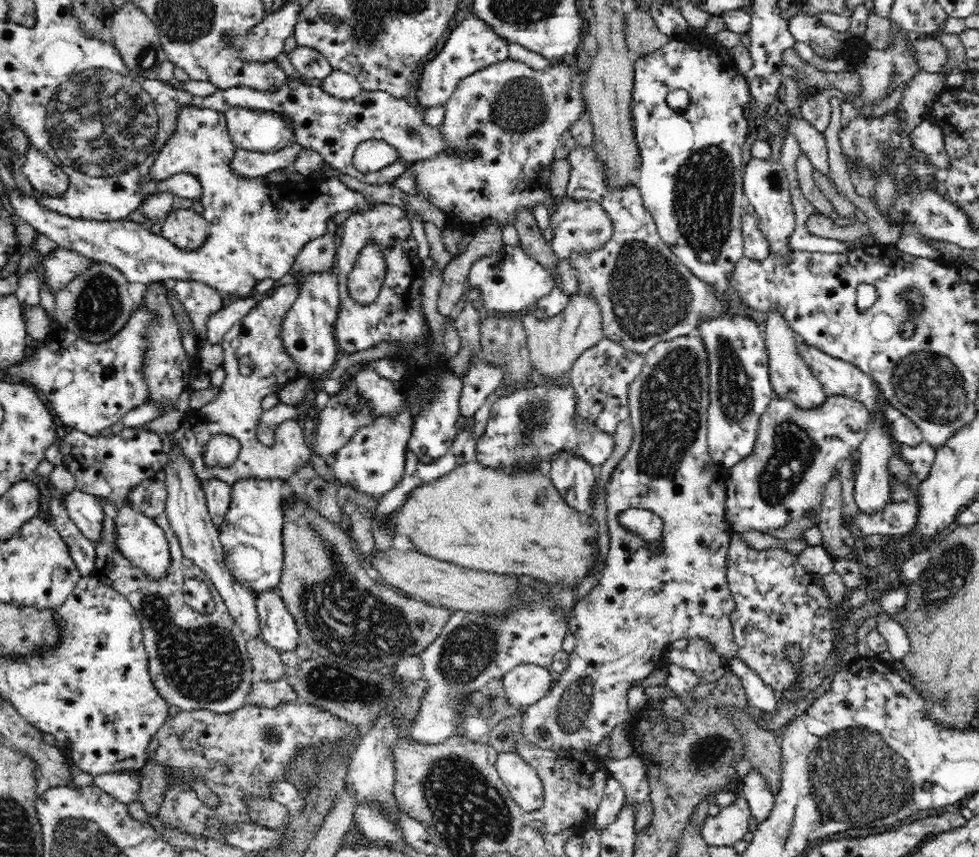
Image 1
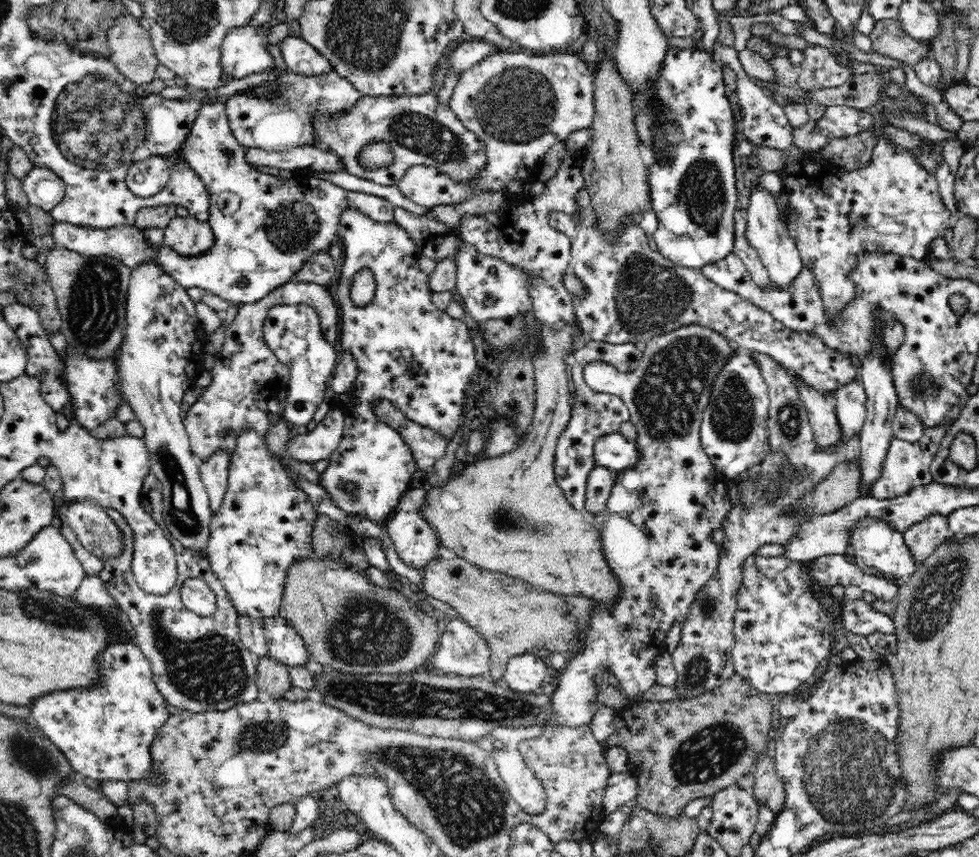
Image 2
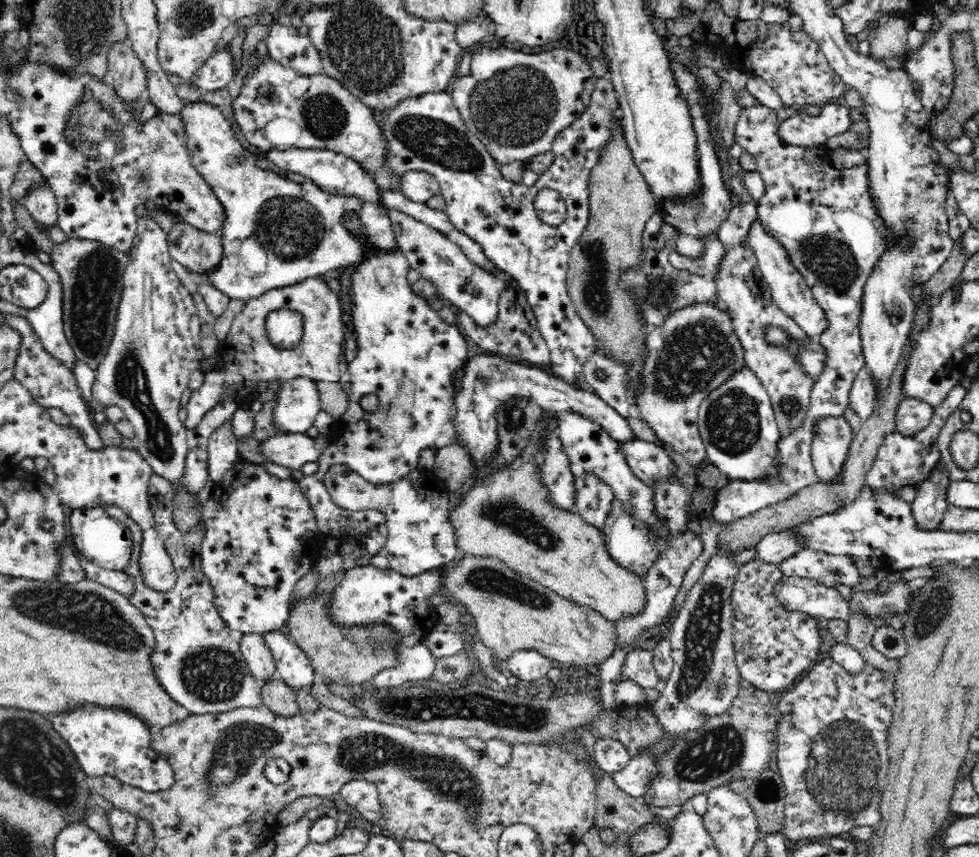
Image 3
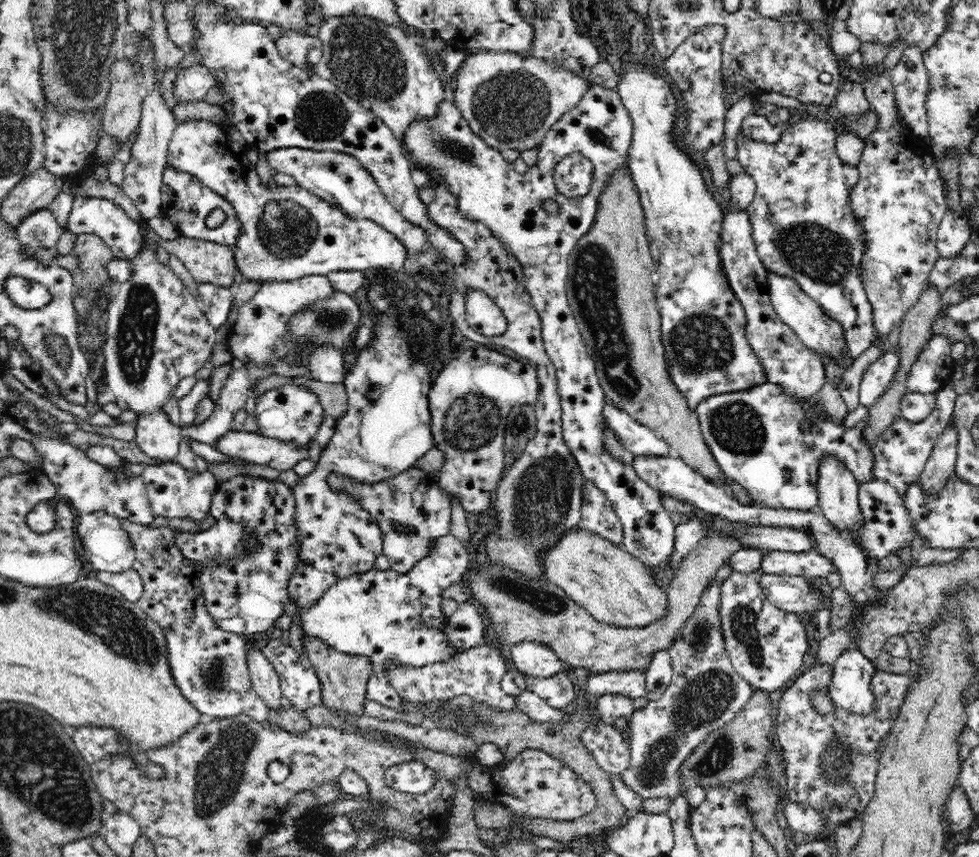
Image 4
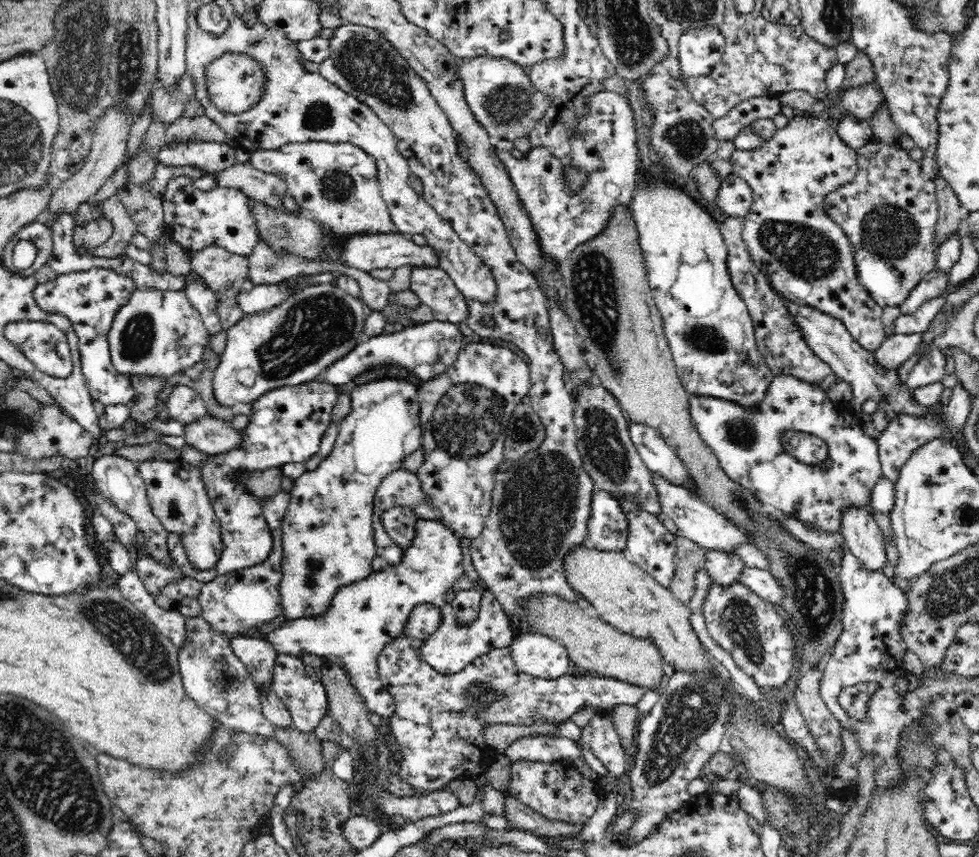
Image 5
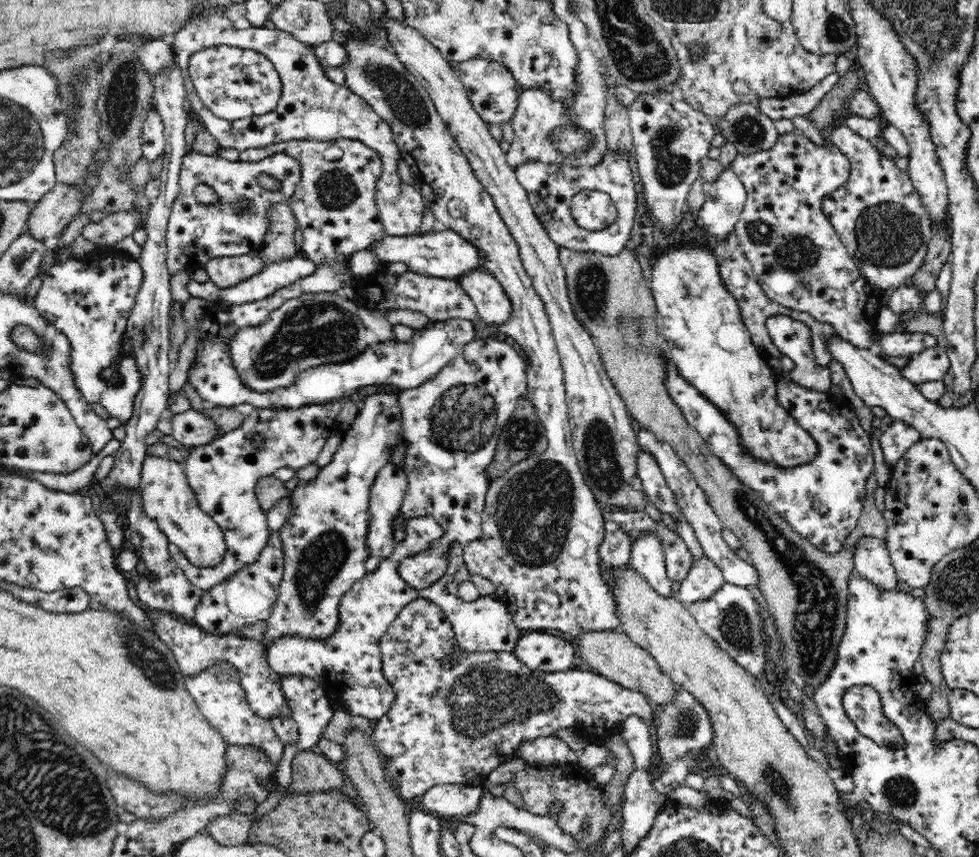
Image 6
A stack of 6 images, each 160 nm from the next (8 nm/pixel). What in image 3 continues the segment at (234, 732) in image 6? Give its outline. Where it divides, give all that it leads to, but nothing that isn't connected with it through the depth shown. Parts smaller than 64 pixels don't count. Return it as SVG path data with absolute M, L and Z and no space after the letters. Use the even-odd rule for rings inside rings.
M226 388L226 396L212 408L210 412L206 412L204 419L194 430L187 429L186 440L188 445L188 454L186 458L186 471L180 483L170 483L168 480L162 479L158 474L153 474L150 478L149 498L151 509L153 510L154 525L153 528L164 539L164 547L168 551L168 555L172 559L172 564L176 569L177 581L174 588L167 591L154 591L149 589L145 579L142 578L140 569L139 556L141 555L141 544L144 538L142 529L128 516L122 509L114 506L104 507L104 510L110 515L114 516L119 521L122 521L126 530L130 532L132 538L132 554L127 567L123 570L129 574L134 581L134 592L129 602L134 604L141 610L146 622L152 627L156 644L152 654L153 669L156 670L157 681L161 683L162 688L178 703L186 707L192 715L205 715L208 713L221 713L238 707L257 707L263 703L261 697L261 688L256 682L256 678L250 673L246 661L241 653L241 638L244 634L228 628L226 621L222 620L218 609L214 605L215 594L212 585L208 582L208 577L202 572L202 565L199 560L201 542L204 540L206 534L206 524L200 518L199 530L194 533L180 533L176 529L176 523L173 519L174 498L180 492L188 492L196 496L204 487L208 475L208 455L207 446L210 440L210 434L214 428L218 428L222 422L226 422L238 410L238 402L233 398L233 391Z

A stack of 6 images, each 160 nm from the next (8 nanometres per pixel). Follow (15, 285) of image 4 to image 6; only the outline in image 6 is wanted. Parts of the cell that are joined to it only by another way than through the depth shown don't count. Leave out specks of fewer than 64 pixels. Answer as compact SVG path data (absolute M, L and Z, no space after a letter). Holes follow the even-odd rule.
M98 246L91 256L68 259L47 269L38 294L32 302L48 323L68 337L70 362L67 364L70 373L74 375L74 385L78 392L89 403L104 406L110 416L120 419L122 424L126 424L132 416L135 396L141 389L141 374L135 357L121 350L121 342L124 341L127 322L143 278L138 260L132 260L116 247Z

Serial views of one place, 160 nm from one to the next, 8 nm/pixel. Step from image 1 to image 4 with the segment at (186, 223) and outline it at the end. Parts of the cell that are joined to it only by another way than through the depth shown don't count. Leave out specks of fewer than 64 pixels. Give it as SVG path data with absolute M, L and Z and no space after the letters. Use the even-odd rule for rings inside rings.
M140 226L143 241L156 241L159 246L165 248L169 254L174 254L180 262L192 274L196 282L214 283L216 286L228 287L236 282L237 264L234 259L234 249L231 246L221 245L212 241L200 241L179 234L175 239L160 238L152 228Z

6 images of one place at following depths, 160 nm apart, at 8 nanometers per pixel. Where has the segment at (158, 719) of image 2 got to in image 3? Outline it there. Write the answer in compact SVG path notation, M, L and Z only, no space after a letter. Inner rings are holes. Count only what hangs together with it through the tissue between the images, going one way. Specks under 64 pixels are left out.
M78 705L70 712L47 716L89 778L110 774L149 793L168 790L175 781L170 763L150 748L152 728L140 717L134 717L134 713L124 709L102 709L98 705Z

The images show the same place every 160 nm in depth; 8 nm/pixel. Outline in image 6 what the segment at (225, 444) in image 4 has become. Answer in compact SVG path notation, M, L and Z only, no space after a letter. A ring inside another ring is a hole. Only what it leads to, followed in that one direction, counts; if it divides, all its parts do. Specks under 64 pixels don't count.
M186 410L182 414L171 415L172 436L183 446L198 447L212 442L219 436L214 421L202 411Z

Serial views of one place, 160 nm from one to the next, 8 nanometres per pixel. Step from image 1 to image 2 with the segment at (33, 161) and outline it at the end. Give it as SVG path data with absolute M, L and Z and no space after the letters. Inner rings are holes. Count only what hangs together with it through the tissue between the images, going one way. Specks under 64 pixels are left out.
M35 165L21 181L32 205L50 213L54 206L62 202L66 185L52 170Z

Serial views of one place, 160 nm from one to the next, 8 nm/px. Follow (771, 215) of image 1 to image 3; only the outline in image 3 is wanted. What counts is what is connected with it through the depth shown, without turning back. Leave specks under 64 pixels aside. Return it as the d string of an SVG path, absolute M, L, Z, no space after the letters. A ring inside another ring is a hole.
M758 216L753 220L746 236L743 238L743 245L754 251L758 262L758 270L770 287L770 294L774 299L774 304L778 305L778 308L786 313L791 320L794 320L795 324L800 325L808 338L818 338L828 326L825 312L813 297L813 292L806 284L806 281L803 280L802 275L791 265L786 249L782 248L778 241L774 240L774 237L770 237L766 233L758 220Z

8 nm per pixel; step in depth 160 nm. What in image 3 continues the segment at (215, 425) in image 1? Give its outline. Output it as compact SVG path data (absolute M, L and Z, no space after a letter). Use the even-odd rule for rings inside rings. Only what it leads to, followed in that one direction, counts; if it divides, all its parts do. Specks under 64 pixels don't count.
M312 277L306 280L303 280L302 282L294 283L292 286L284 286L284 287L278 287L274 290L268 290L264 294L261 294L258 296L258 298L250 298L250 300L245 301L244 308L242 309L242 312L234 319L234 322L232 323L232 326L230 328L230 332L227 334L226 338L223 341L219 341L219 345L217 346L217 354L218 354L218 360L216 365L213 367L211 371L208 371L205 373L205 379L199 389L196 389L192 392L189 401L187 402L186 410L187 410L187 418L183 422L184 426L187 429L194 430L200 422L204 419L204 415L206 412L210 412L224 396L226 396L226 388L230 388L233 391L233 398L238 402L238 408L241 408L241 404L250 404L251 400L254 399L253 393L254 388L256 388L256 384L258 382L262 382L262 380L265 380L266 382L272 382L272 380L279 380L281 383L285 383L288 381L293 381L296 377L308 377L312 379L313 381L326 381L326 382L339 382L341 379L342 373L344 371L345 363L343 360L343 350L345 348L345 340L344 340L344 324L342 323L342 311L340 308L340 299L338 298L339 295L334 293L330 287L327 285L327 281L323 277ZM278 309L290 309L293 310L296 313L300 313L302 315L302 319L304 319L305 322L305 330L306 335L305 339L301 342L298 342L298 346L292 346L292 347L280 347L280 346L274 346L270 341L268 334L265 329L266 324L266 317L268 317L268 314L270 312L273 312L273 310Z

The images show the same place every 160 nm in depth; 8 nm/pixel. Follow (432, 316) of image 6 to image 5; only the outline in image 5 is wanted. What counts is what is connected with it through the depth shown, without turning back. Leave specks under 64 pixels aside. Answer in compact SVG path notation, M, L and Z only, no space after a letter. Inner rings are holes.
M412 268L409 290L432 309L436 321L457 324L469 316L465 296L443 269Z

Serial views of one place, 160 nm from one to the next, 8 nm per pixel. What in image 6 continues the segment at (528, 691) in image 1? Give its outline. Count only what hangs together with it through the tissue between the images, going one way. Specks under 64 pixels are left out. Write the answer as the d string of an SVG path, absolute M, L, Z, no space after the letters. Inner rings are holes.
M529 631L517 640L513 653L530 670L566 671L572 668L576 646L559 633Z

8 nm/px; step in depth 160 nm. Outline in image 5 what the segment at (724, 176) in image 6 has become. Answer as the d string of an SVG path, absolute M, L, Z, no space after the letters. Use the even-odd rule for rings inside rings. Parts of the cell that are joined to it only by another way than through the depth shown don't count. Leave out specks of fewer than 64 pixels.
M729 174L720 182L717 196L714 198L720 212L726 216L746 216L752 206L753 192L750 185L737 174Z

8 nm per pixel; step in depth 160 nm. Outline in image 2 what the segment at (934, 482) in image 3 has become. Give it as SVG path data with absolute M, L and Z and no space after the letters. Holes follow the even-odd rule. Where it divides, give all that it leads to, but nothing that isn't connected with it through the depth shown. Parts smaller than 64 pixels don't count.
M936 514L922 518L919 524L911 525L903 534L906 547L910 548L918 566L940 545L952 536L946 516Z

